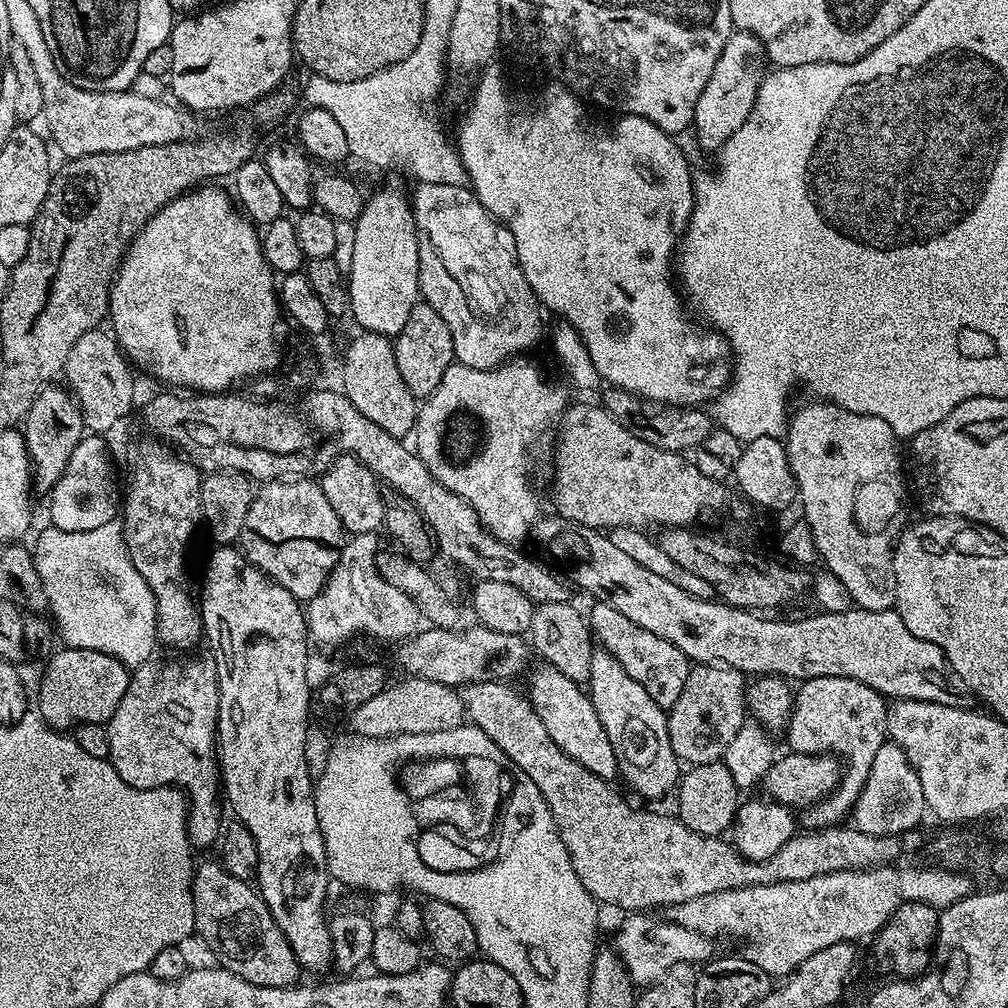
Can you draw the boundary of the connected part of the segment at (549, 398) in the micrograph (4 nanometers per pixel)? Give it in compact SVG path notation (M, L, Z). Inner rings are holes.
M513 358L496 368L490 370L474 370L465 364L453 362L446 372L442 375L438 388L434 390L427 399L419 405L416 413L416 426L414 429L414 437L416 436L416 444L414 443L414 451L420 456L422 462L425 463L426 469L438 480L442 486L446 486L446 490L450 490L454 494L458 494L468 505L478 514L484 527L489 532L493 532L500 540L504 540L507 544L517 546L523 545L523 540L529 538L530 533L535 529L536 523L542 516L540 511L540 500L536 497L536 492L532 489L532 476L528 473L528 467L532 464L532 455L547 442L553 439L554 429L559 425L560 417L564 415L564 411L569 407L568 392L560 384L551 384L546 377L540 373L540 368L534 361L528 360L532 358Z

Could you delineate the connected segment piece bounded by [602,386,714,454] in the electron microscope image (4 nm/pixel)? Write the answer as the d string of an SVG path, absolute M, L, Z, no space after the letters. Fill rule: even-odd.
M605 387L602 407L630 434L638 434L642 442L650 442L650 446L658 446L658 450L670 450L681 454L691 453L700 447L711 434L714 421L707 411L700 406L677 406L675 403L656 404L652 400L643 400L638 394L627 392L621 388Z

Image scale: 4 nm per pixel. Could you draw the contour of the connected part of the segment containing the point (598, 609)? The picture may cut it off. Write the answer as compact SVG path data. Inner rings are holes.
M596 602L592 605L594 606L592 616L590 612L590 627L599 647L618 658L622 670L626 670L626 674L630 674L630 678L634 678L634 682L638 682L638 686L642 686L642 690L646 690L646 694L654 698L659 708L672 708L686 684L690 669L689 659L684 656L682 650L678 650L665 638L644 630L610 604Z

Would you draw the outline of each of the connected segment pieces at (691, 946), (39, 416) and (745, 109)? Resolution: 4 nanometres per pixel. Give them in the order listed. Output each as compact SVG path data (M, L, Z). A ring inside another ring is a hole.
M648 910L633 912L627 919L616 932L614 950L622 958L633 985L657 984L666 974L666 970L670 970L670 966L700 966L709 959L709 937L703 936L698 930L690 930L671 918L663 920L660 914L653 914Z
M49 386L43 388L34 398L34 406L30 406L27 416L23 417L22 435L28 447L28 460L32 463L31 483L43 494L51 492L52 487L62 478L74 448L86 435L84 415L76 397L67 387Z
M733 34L726 42L718 62L714 62L714 74L710 74L710 82L706 82L702 98L698 98L694 133L696 132L702 147L718 150L736 133L738 126L746 122L760 89L764 64L766 65L764 47L762 42L758 42L758 38L747 34Z

